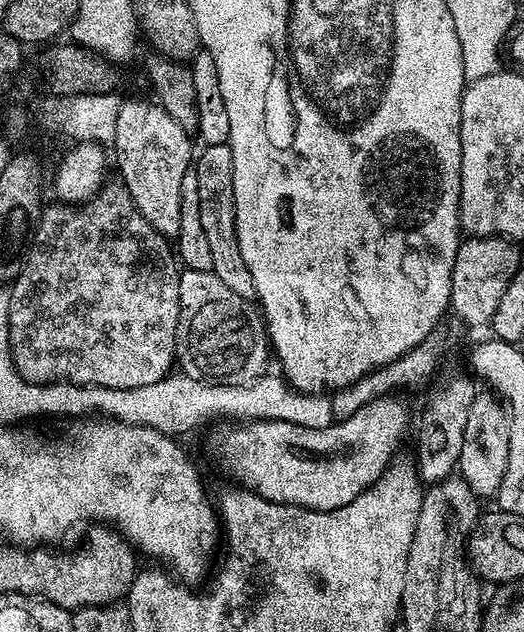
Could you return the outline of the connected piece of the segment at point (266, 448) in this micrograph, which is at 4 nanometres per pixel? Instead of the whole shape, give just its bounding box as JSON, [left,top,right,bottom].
[209,396,405,511]

